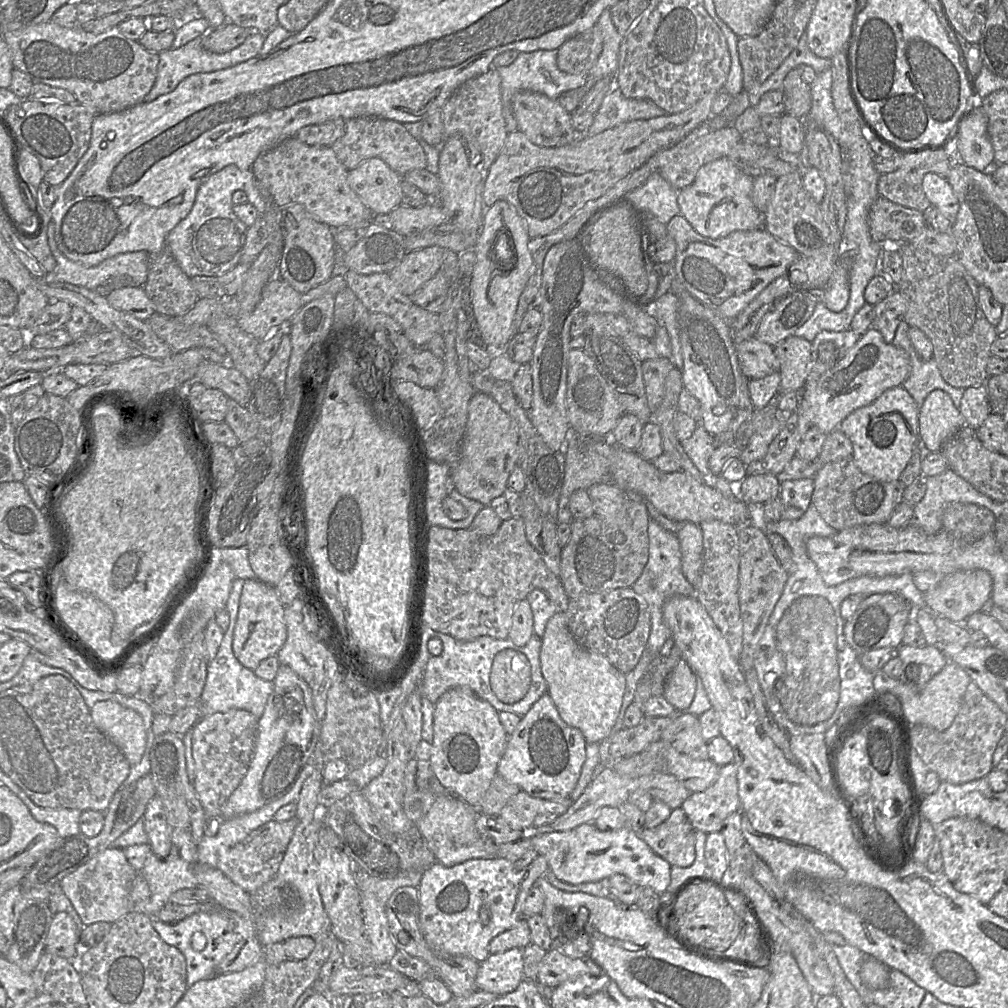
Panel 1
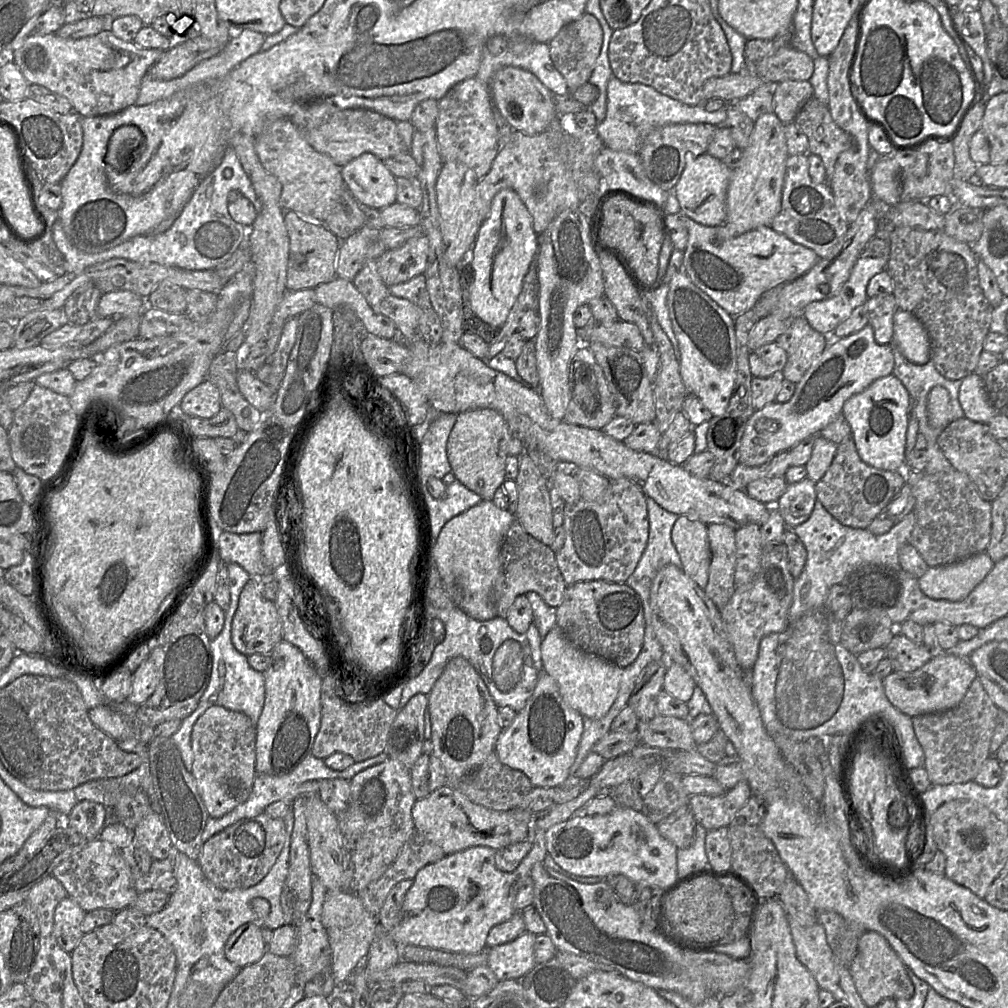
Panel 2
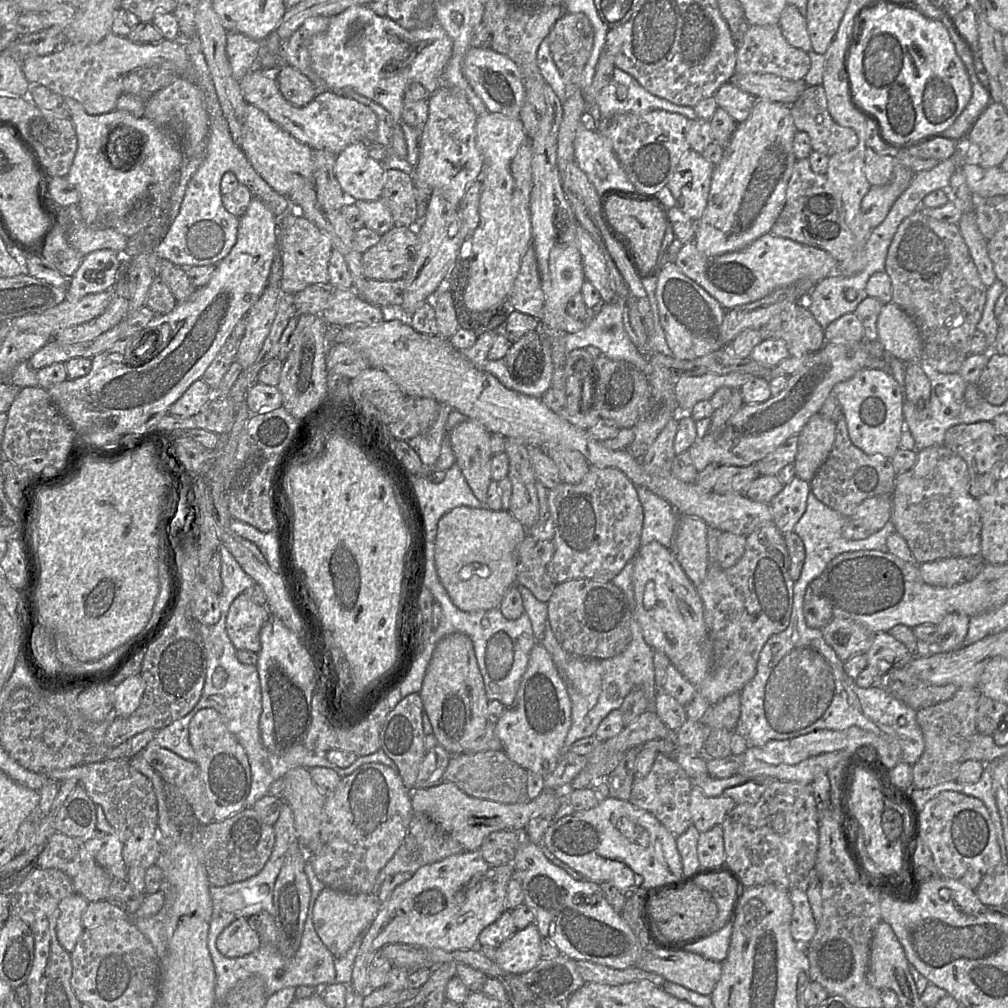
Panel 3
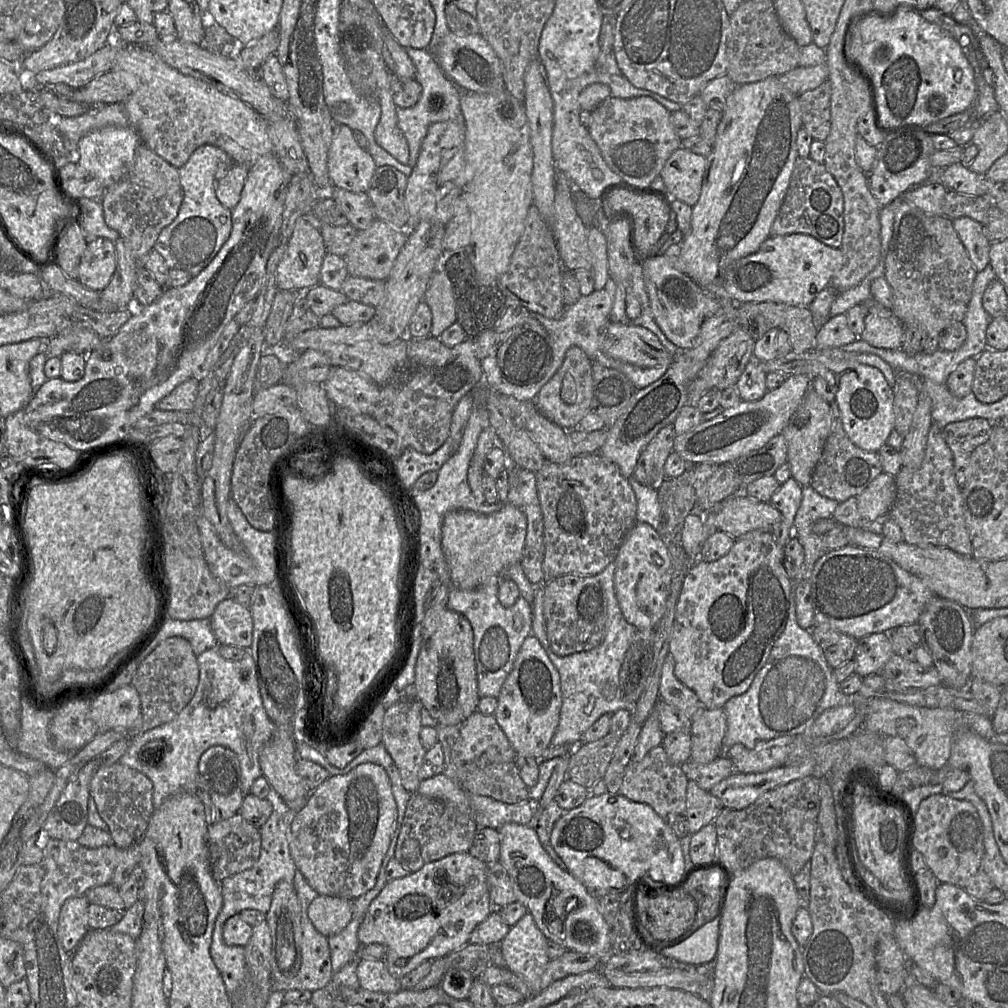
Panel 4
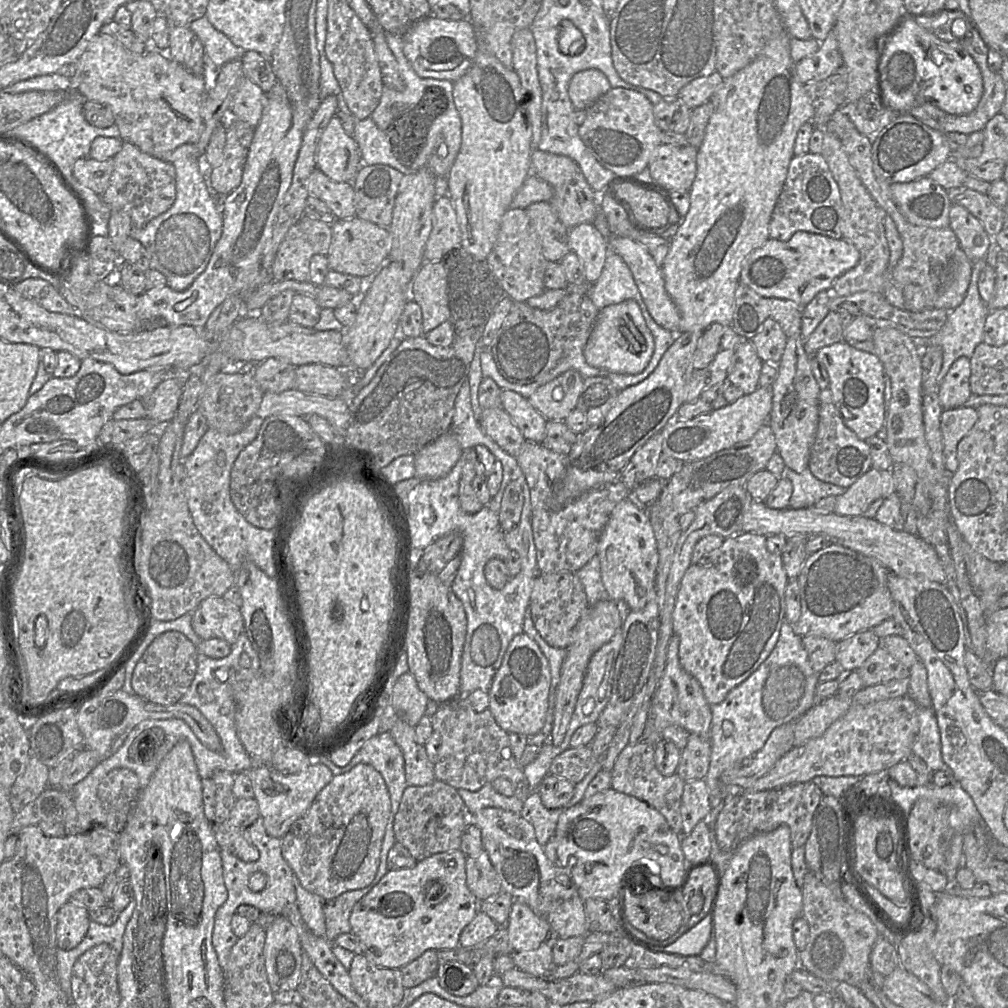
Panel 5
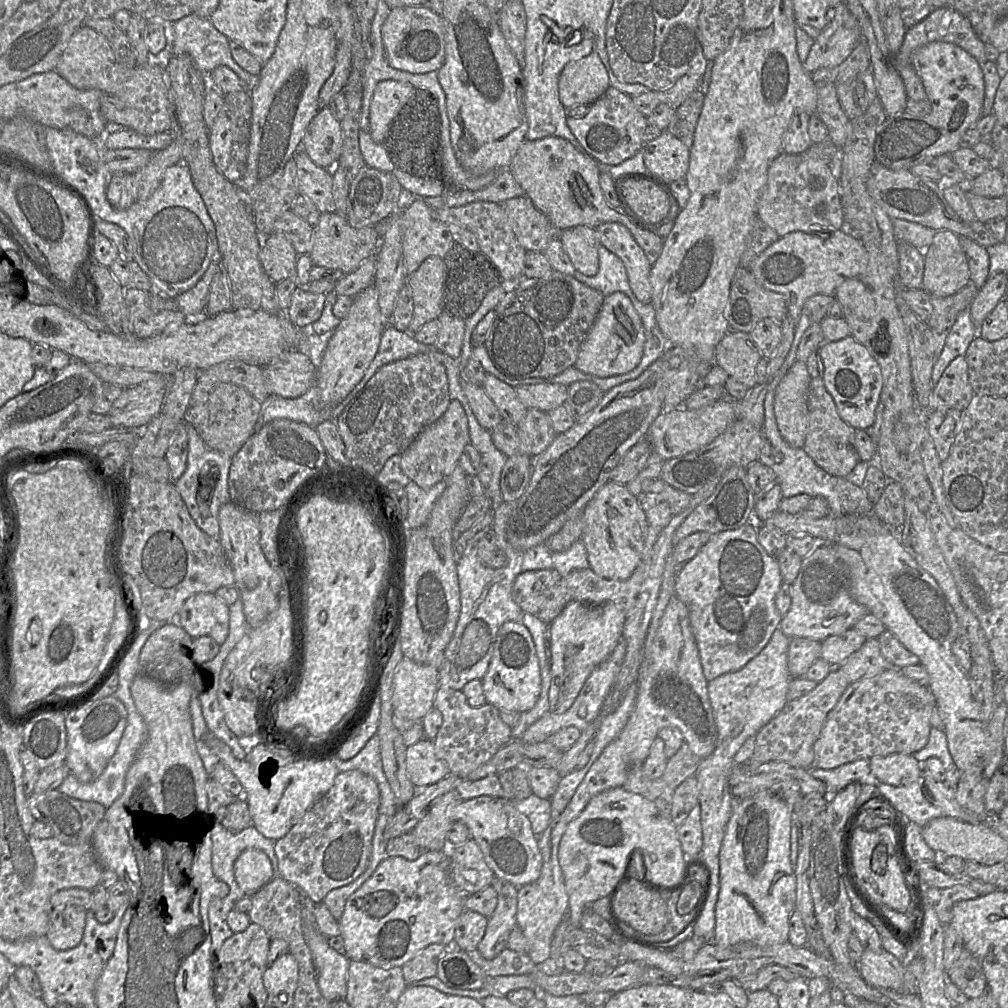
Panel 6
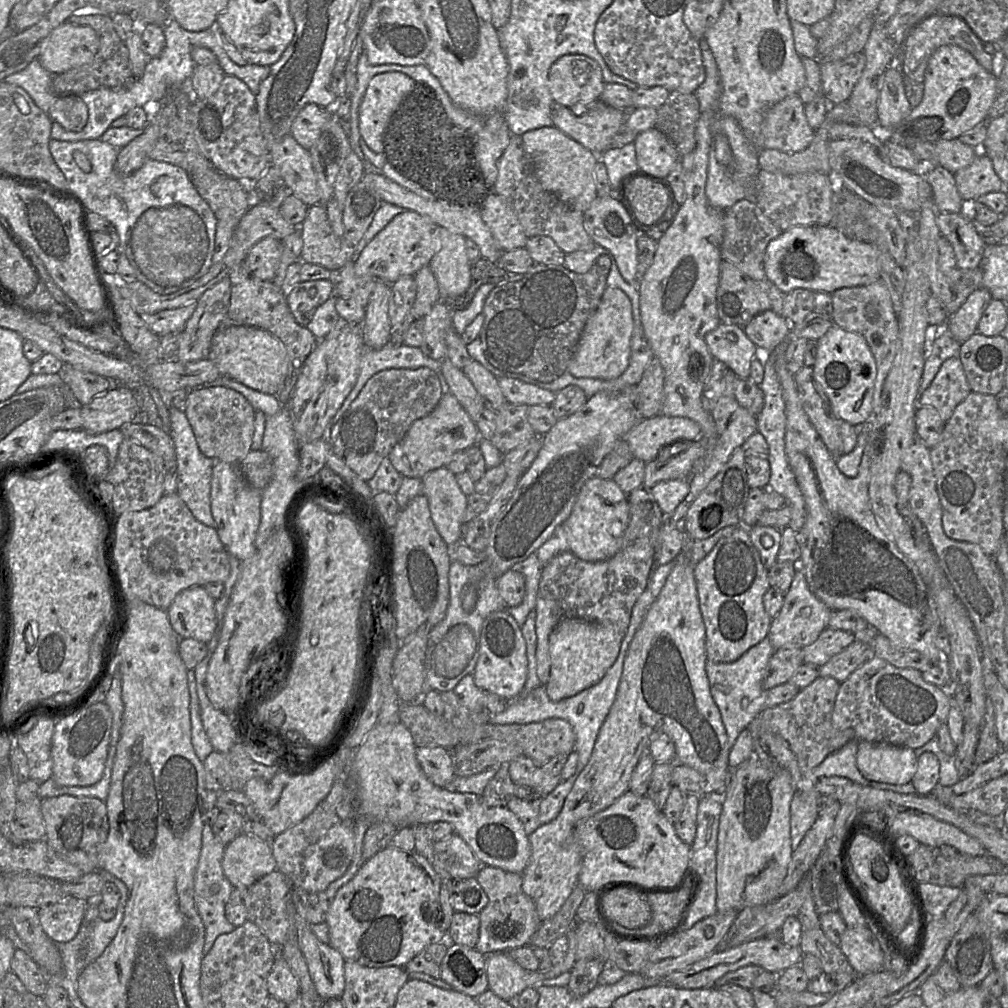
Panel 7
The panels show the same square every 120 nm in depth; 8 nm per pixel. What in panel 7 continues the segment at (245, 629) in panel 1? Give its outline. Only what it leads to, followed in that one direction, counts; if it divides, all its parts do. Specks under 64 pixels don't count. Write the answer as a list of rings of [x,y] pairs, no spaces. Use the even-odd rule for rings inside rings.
[[[192,586],[179,592],[167,613],[180,638],[194,638],[208,643],[218,628],[215,599],[204,586]]]

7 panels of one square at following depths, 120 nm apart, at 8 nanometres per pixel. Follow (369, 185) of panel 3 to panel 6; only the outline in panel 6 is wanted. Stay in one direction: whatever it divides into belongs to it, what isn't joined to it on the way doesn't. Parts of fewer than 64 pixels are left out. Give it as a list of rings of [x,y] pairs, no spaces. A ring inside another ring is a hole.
[[[329,106],[320,108],[311,120],[302,140],[302,150],[318,166],[332,170],[341,154],[341,122]]]

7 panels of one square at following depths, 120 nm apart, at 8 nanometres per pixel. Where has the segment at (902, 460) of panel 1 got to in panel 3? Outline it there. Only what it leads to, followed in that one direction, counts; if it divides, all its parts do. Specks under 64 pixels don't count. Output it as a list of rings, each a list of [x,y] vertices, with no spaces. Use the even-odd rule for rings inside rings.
[[[863,369],[852,378],[836,384],[832,390],[839,401],[854,446],[870,456],[891,459],[899,449],[904,429],[903,392],[888,370]]]

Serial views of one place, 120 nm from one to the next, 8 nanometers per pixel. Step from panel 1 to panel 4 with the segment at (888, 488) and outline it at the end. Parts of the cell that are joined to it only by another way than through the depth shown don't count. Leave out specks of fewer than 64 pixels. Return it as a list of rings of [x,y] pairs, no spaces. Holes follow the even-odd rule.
[[[836,401],[830,404],[830,410],[832,416],[830,432],[809,485],[820,495],[840,503],[859,495],[883,471],[883,468],[877,452],[862,450],[851,442],[844,431]]]

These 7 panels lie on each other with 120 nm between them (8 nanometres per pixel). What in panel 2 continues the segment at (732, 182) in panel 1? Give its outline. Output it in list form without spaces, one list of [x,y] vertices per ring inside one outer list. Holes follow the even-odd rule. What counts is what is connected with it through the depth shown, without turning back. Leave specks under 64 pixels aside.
[[[703,153],[688,159],[673,192],[679,202],[680,212],[704,226],[722,225],[727,216],[726,197],[731,169],[718,158]]]

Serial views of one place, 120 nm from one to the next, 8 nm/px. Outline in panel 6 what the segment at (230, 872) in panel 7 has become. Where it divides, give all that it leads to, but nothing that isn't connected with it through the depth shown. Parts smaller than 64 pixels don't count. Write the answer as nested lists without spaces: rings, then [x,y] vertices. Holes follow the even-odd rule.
[[[255,848],[245,849],[238,856],[234,875],[245,895],[253,895],[275,876],[267,854]]]

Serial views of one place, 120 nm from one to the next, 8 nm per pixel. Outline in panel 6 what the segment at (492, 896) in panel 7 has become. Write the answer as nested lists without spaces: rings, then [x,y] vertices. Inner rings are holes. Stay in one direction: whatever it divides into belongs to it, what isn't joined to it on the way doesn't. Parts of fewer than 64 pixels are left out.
[[[496,876],[491,887],[497,893],[498,903],[477,946],[481,956],[487,960],[494,959],[506,948],[511,931],[517,927],[518,887]]]

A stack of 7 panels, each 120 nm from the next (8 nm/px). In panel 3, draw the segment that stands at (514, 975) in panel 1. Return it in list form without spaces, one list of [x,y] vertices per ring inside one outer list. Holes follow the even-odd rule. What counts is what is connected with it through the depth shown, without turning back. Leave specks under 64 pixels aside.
[[[537,924],[528,925],[496,948],[495,963],[505,972],[524,974],[535,968],[541,955],[541,936]]]

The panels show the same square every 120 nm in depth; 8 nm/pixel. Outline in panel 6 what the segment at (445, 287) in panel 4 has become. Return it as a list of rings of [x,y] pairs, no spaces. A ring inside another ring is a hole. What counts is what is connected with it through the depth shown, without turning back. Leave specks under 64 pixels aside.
[[[431,256],[407,277],[414,311],[408,331],[414,335],[424,324],[437,319],[444,310],[446,262]]]

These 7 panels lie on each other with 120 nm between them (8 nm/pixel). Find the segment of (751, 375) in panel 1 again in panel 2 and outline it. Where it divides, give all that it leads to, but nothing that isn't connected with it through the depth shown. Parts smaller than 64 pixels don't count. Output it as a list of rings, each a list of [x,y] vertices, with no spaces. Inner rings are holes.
[[[776,342],[765,344],[749,354],[750,371],[753,377],[767,378],[782,374],[787,362],[787,353]]]

